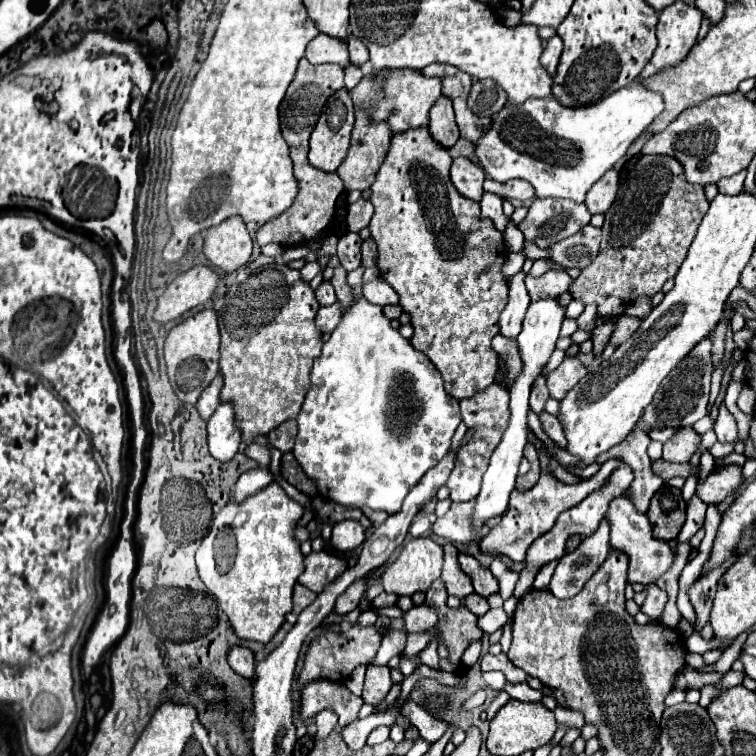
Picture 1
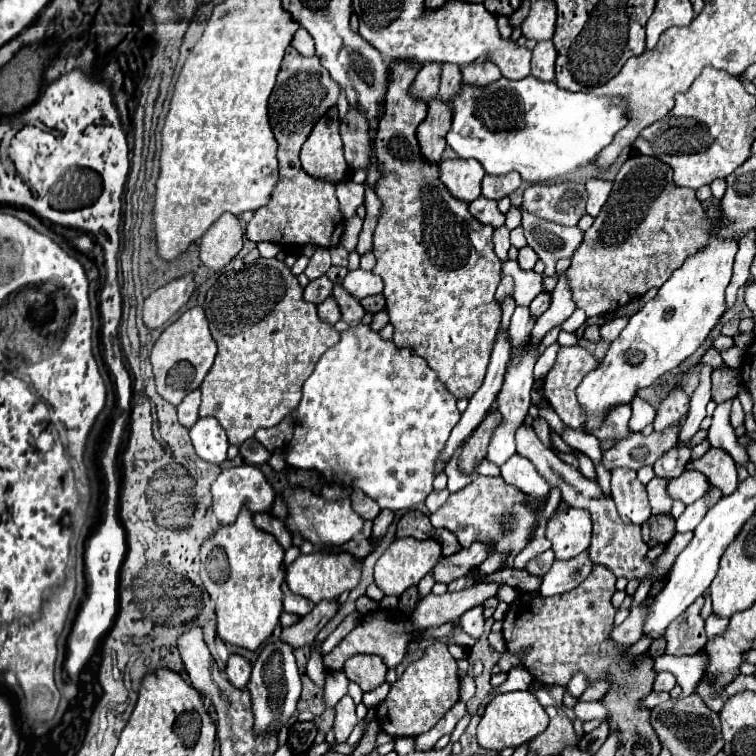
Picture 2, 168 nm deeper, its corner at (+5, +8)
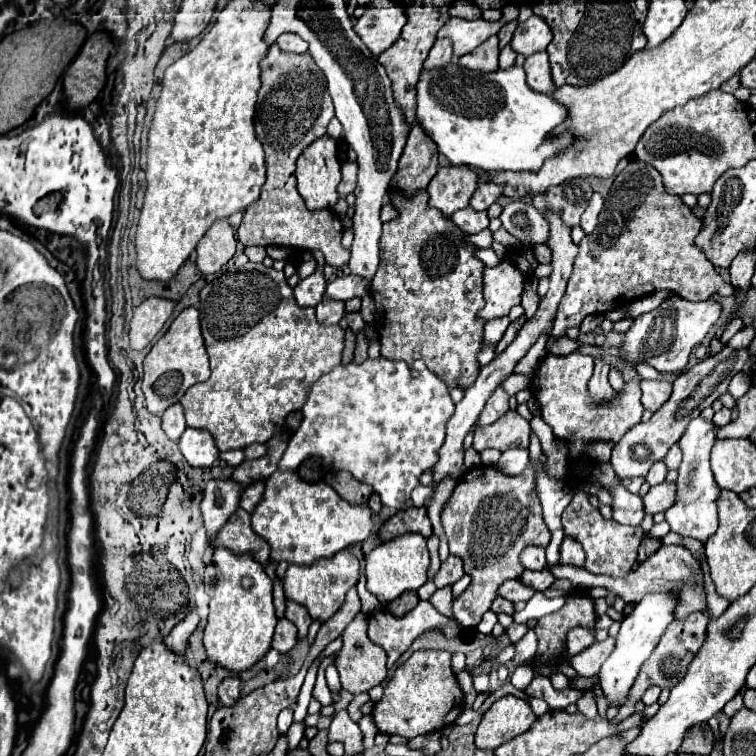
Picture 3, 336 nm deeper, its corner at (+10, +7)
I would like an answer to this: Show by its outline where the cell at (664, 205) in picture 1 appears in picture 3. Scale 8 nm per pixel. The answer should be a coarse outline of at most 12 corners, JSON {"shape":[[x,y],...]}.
{"shape":[[638,159],[580,241],[552,337],[648,293],[734,295]]}

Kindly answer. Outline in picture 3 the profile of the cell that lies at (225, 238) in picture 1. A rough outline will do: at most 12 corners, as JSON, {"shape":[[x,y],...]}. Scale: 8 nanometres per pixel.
{"shape":[[218,219],[196,247],[202,273],[216,273],[236,251],[234,229]]}

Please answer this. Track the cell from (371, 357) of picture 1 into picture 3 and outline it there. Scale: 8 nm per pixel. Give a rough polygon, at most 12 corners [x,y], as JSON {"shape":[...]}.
{"shape":[[422,361],[336,365],[278,471],[318,457],[404,509],[454,403]]}

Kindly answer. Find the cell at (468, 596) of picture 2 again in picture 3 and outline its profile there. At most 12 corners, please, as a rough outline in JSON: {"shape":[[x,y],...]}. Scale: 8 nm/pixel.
{"shape":[[504,581],[498,595],[508,601],[528,601],[534,589],[520,581]]}

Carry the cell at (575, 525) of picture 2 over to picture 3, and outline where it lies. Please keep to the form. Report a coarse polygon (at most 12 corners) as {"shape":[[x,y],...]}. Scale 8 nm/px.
{"shape":[[564,537],[560,563],[584,565],[582,545]]}

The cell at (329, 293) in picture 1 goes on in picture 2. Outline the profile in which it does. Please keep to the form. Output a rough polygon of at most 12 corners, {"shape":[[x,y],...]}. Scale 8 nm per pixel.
{"shape":[[321,276],[307,284],[303,300],[321,304],[331,296],[333,282]]}

